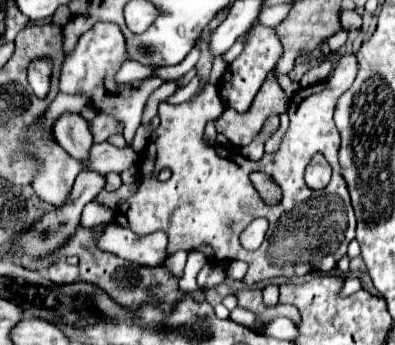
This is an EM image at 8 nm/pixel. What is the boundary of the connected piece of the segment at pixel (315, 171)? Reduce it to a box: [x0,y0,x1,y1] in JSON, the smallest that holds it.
[304,155,331,189]

